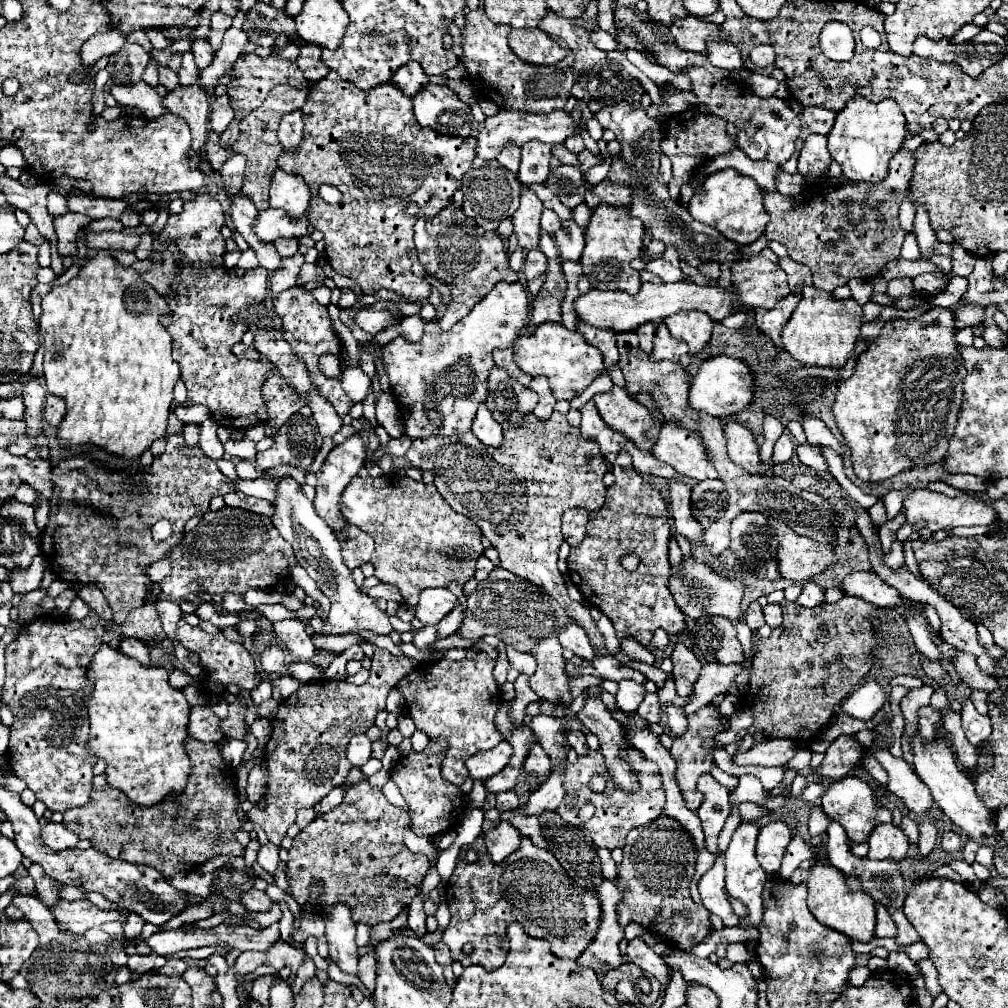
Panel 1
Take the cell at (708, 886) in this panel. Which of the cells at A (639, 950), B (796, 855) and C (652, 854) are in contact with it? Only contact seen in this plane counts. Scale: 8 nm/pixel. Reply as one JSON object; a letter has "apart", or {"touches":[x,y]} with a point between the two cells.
{"A":"apart","B":"apart","C":{"touches":[706,909]}}

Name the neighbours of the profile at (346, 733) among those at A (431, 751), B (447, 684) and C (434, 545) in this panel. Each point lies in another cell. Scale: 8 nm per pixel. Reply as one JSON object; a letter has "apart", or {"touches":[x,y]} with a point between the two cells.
{"A":"apart","B":{"touches":[406,675]},"C":"apart"}

